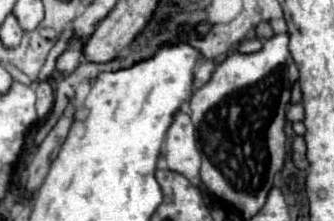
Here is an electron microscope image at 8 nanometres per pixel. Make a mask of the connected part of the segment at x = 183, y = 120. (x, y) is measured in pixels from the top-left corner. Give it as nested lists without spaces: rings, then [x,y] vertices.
[[[178,112],[168,128],[164,160],[168,170],[186,176],[194,186],[200,186],[200,154],[196,148],[196,134],[190,116]]]

